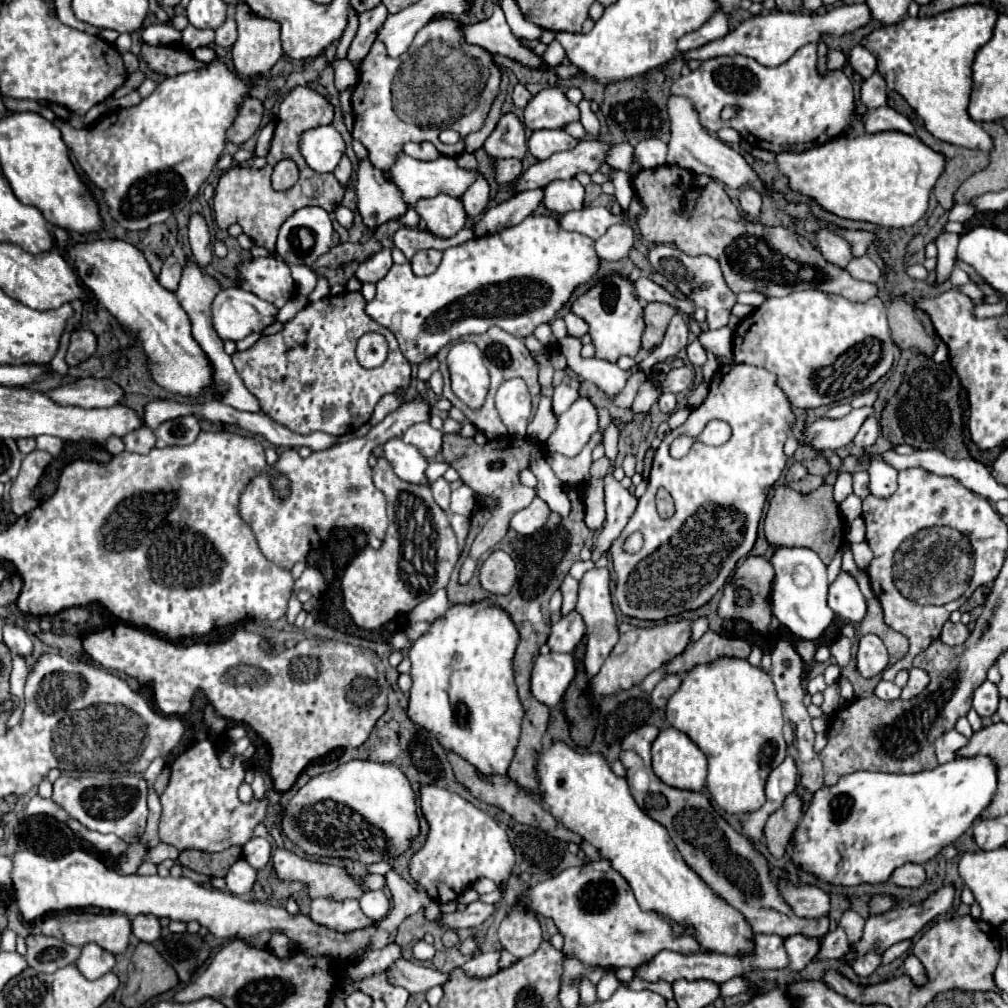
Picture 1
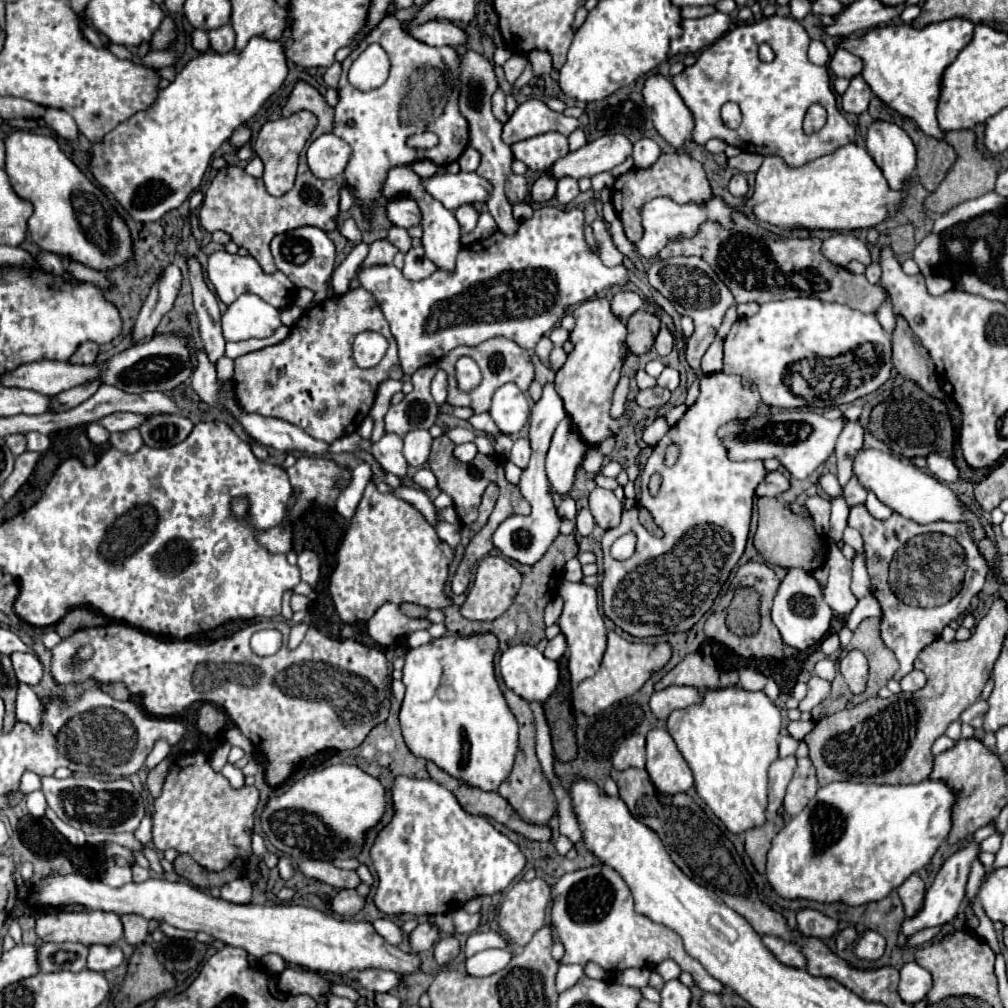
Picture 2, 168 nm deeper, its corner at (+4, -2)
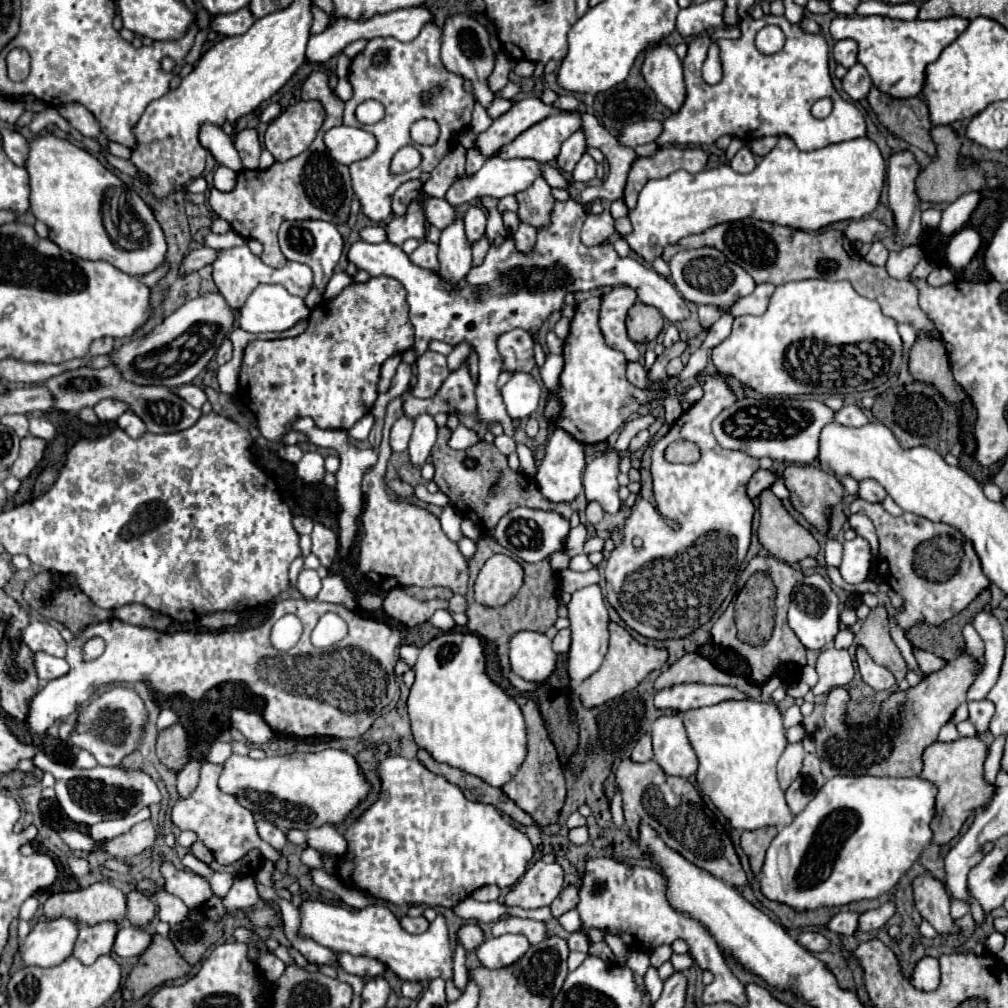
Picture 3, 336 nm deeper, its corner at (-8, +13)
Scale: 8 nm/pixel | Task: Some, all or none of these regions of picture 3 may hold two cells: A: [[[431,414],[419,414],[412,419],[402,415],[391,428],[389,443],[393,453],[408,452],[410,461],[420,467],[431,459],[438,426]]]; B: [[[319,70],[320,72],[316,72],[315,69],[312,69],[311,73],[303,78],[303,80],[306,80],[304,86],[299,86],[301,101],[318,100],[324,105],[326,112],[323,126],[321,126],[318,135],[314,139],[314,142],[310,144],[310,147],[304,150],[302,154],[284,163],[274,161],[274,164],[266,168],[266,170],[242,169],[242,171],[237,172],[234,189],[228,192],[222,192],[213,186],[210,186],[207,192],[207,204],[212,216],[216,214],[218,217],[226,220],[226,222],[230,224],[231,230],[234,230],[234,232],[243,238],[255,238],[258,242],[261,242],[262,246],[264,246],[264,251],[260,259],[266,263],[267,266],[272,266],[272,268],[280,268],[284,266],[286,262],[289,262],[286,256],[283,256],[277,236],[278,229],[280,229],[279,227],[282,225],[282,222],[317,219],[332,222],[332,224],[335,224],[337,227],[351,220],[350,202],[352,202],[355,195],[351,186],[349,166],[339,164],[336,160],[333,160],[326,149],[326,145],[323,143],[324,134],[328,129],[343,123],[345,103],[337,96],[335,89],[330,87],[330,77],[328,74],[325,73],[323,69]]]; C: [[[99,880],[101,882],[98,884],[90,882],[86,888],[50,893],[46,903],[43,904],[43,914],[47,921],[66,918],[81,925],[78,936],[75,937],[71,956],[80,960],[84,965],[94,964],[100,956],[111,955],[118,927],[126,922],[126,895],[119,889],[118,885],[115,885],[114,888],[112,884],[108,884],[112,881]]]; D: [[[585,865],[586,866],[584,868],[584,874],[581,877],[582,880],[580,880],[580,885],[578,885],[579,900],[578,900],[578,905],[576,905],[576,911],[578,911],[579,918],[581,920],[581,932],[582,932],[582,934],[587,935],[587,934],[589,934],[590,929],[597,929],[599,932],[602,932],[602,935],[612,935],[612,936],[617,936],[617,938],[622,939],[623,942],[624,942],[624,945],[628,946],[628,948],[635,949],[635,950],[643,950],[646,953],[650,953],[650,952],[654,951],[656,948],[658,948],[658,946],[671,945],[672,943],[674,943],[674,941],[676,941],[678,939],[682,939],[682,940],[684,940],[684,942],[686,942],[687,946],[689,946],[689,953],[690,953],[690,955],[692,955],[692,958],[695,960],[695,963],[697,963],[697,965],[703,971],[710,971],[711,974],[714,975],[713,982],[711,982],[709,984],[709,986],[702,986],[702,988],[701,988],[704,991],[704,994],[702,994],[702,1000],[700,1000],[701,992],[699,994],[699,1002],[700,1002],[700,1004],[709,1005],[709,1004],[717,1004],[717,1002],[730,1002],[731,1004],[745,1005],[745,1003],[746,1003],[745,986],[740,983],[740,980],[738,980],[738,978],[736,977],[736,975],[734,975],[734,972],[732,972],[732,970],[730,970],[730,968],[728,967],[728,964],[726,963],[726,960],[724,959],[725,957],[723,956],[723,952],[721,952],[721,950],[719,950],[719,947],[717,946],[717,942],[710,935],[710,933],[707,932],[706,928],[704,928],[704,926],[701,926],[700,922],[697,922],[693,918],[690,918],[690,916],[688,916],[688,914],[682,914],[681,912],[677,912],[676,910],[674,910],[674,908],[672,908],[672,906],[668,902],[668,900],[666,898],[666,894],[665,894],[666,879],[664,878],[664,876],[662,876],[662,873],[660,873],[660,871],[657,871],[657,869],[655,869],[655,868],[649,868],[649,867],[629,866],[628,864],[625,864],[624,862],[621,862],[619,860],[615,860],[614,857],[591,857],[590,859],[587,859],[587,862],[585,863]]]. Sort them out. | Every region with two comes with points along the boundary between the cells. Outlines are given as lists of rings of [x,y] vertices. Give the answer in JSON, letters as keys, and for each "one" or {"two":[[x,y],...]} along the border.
{"A":{"two":[[414,419],[411,435],[407,451]]},"B":"one","C":{"two":[[81,925],[94,925],[101,921],[115,922],[118,925]]},"D":"one"}

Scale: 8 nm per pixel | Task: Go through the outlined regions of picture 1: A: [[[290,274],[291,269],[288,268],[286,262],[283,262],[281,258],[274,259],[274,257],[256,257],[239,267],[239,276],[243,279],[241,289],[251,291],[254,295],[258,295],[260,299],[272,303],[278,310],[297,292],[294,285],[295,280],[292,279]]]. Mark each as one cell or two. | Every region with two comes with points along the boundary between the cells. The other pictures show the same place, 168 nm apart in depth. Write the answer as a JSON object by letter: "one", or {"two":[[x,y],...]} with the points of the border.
{"A":"one"}

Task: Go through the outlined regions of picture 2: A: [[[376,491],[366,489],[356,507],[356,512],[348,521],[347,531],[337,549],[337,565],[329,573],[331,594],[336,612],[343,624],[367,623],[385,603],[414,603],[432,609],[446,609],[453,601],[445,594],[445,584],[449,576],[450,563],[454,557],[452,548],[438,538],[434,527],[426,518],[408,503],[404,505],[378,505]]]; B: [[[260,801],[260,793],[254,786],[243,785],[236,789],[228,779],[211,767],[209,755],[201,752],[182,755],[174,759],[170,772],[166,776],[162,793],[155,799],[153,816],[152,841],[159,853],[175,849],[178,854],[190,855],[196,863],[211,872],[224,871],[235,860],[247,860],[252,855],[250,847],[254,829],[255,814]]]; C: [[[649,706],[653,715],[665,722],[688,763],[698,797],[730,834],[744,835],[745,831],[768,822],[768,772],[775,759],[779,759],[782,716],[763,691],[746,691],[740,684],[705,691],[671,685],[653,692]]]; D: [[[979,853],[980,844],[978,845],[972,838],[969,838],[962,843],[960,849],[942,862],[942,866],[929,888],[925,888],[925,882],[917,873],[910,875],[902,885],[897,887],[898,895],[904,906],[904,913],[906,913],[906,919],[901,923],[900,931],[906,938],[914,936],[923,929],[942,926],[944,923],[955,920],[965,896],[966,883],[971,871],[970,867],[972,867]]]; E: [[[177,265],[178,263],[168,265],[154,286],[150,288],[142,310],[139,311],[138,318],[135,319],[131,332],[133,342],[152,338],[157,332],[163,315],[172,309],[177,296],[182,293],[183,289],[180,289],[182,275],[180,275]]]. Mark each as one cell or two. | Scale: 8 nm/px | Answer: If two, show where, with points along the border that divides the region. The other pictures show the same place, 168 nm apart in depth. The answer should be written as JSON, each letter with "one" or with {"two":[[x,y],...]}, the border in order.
{"A":"one","B":"one","C":{"two":[[701,691],[702,700],[699,703],[674,710],[664,721]]},"D":{"two":[[927,888],[919,910],[914,916],[906,918]]},"E":"one"}

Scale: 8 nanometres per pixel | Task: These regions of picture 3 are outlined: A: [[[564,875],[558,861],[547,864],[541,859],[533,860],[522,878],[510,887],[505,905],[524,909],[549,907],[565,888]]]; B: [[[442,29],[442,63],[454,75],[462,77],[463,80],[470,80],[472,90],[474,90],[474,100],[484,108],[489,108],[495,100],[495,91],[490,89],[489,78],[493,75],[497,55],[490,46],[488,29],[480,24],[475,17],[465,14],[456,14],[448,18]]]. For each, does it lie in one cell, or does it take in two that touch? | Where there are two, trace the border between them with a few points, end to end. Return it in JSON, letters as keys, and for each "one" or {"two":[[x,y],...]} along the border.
{"A":"one","B":"one"}

